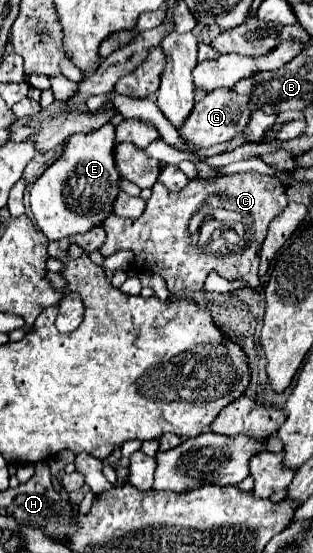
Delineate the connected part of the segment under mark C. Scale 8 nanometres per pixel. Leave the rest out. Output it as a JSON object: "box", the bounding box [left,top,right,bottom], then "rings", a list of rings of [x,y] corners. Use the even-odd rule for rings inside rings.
{"box":[99,172,287,296],"rings":[[[243,172],[225,178],[211,180],[191,180],[181,192],[169,192],[161,182],[153,186],[153,194],[147,200],[147,208],[139,218],[121,218],[111,214],[103,222],[106,232],[105,244],[99,248],[104,257],[118,250],[131,250],[135,254],[135,266],[139,272],[155,272],[165,282],[171,294],[181,296],[185,292],[201,290],[209,272],[217,272],[225,280],[245,280],[249,288],[259,286],[259,250],[267,234],[271,220],[287,206],[285,186],[273,176],[263,176],[259,172]]]}

